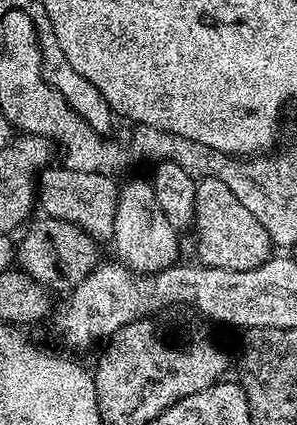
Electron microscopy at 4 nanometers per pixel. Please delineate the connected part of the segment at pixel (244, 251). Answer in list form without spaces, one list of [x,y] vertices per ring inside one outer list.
[[[217,177],[198,180],[195,184],[195,217],[193,220],[193,232],[195,231],[195,251],[199,254],[198,262],[205,266],[220,267],[229,270],[251,270],[261,266],[273,255],[273,244],[271,235],[265,233],[265,225],[233,197],[231,190],[222,181],[217,181]]]

